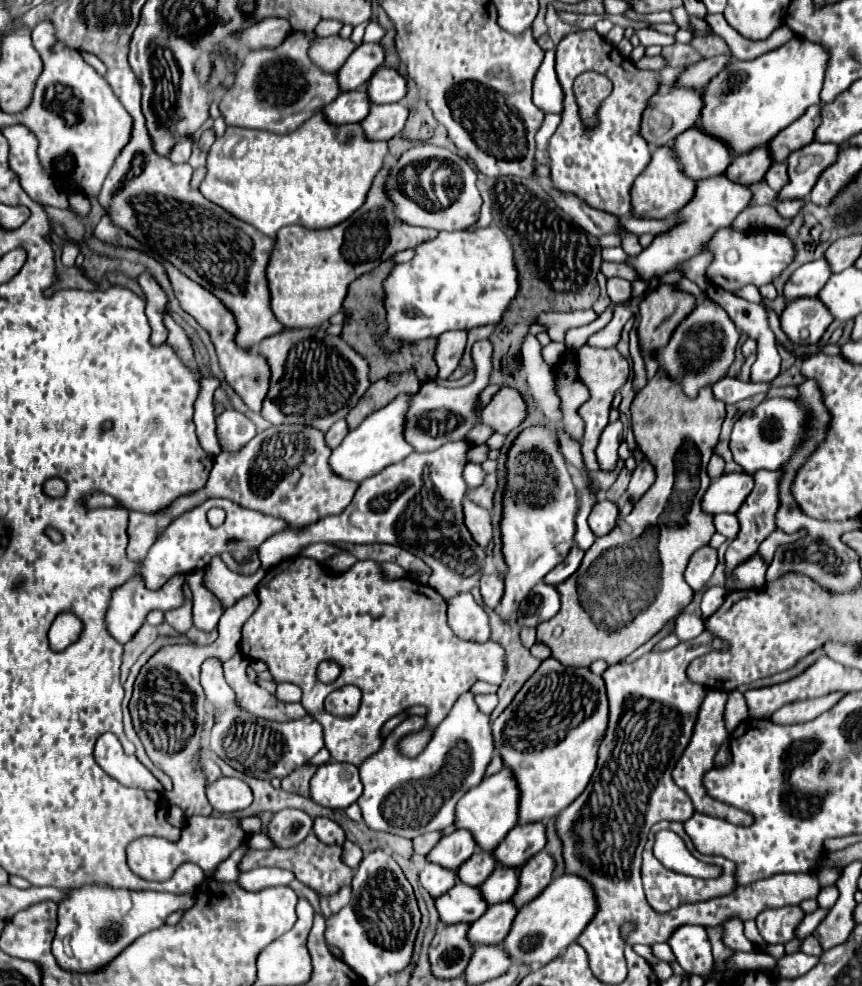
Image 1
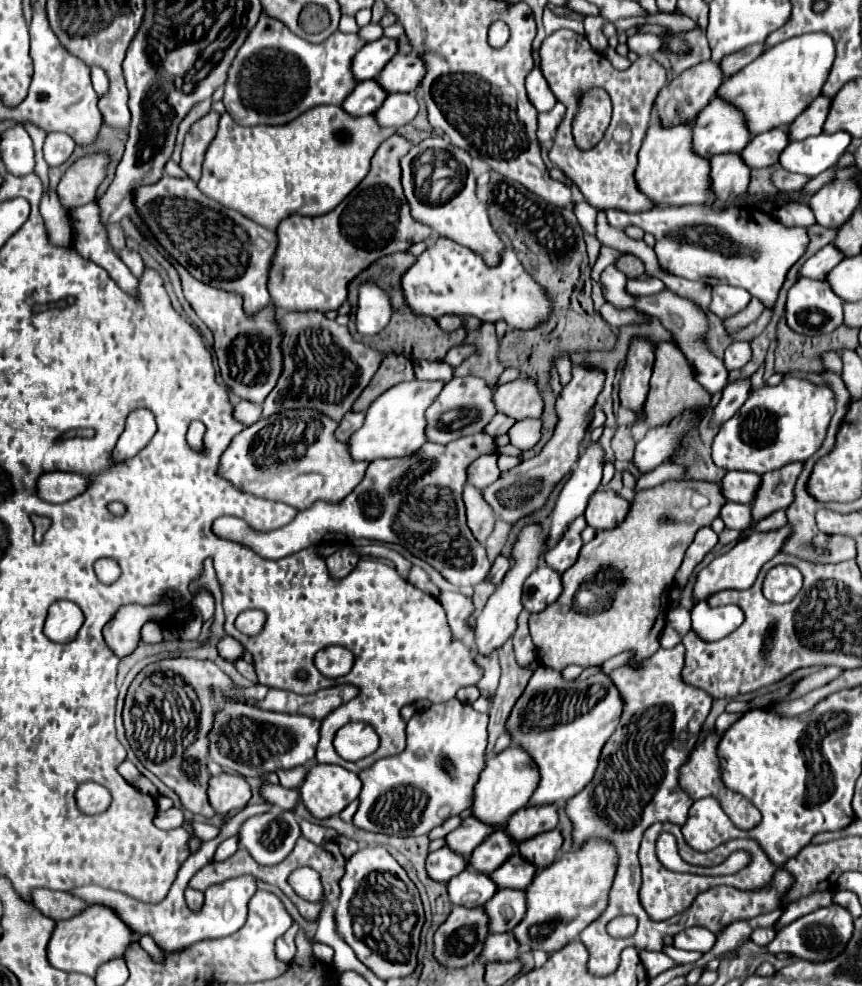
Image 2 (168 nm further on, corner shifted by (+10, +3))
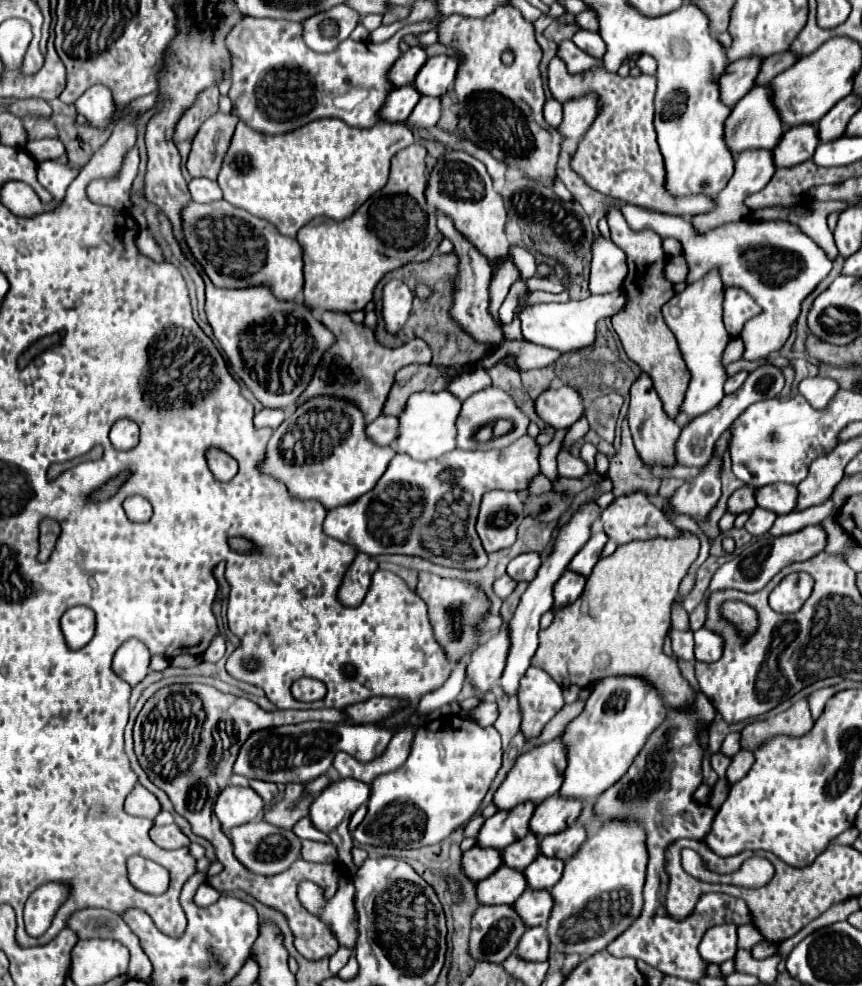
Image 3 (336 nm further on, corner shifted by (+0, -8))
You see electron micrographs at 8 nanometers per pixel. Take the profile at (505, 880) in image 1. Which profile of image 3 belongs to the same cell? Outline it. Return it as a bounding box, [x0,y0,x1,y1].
[524,854,564,890]

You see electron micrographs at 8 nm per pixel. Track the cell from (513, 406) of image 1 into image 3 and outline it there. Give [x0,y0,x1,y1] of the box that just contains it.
[536,386,584,428]

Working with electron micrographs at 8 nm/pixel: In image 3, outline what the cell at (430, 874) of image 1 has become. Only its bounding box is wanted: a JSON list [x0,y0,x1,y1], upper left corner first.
[462,846,502,882]

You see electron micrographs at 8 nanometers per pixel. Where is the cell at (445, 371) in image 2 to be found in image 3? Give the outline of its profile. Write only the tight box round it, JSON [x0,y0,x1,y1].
[448,368,490,400]

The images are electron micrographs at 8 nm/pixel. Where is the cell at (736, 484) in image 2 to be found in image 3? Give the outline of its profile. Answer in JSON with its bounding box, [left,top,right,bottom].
[756,486,796,514]

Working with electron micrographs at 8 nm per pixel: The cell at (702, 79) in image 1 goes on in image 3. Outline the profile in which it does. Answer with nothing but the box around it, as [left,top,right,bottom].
[756,50,798,86]

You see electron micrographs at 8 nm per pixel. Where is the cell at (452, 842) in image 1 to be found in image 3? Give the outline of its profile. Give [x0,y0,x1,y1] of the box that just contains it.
[478,802,534,850]

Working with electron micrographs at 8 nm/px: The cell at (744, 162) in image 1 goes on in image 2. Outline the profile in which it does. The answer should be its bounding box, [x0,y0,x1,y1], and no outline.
[740,129,788,169]

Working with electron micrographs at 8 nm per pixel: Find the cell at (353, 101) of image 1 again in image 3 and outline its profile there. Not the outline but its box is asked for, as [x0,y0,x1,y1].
[380,84,422,122]

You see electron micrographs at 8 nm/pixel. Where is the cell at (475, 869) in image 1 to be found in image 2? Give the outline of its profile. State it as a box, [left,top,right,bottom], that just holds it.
[468,831,516,873]

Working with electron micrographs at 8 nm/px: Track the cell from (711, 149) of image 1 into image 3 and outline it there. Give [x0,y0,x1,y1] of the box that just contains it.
[726,86,784,154]

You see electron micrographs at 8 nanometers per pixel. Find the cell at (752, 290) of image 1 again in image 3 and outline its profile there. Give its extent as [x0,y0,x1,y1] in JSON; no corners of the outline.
[724,286,760,338]

